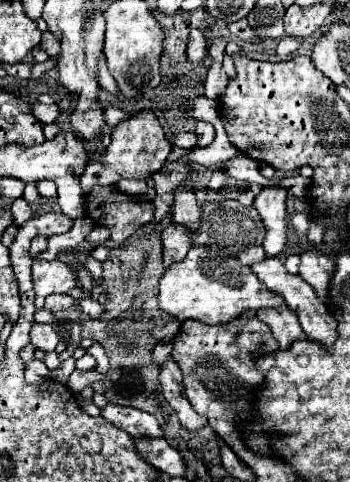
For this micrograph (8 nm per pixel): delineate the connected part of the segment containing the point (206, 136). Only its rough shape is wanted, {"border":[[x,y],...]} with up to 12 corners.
{"border":[[196,124],[196,142],[194,148],[208,146],[212,142],[214,128],[212,124]]}

